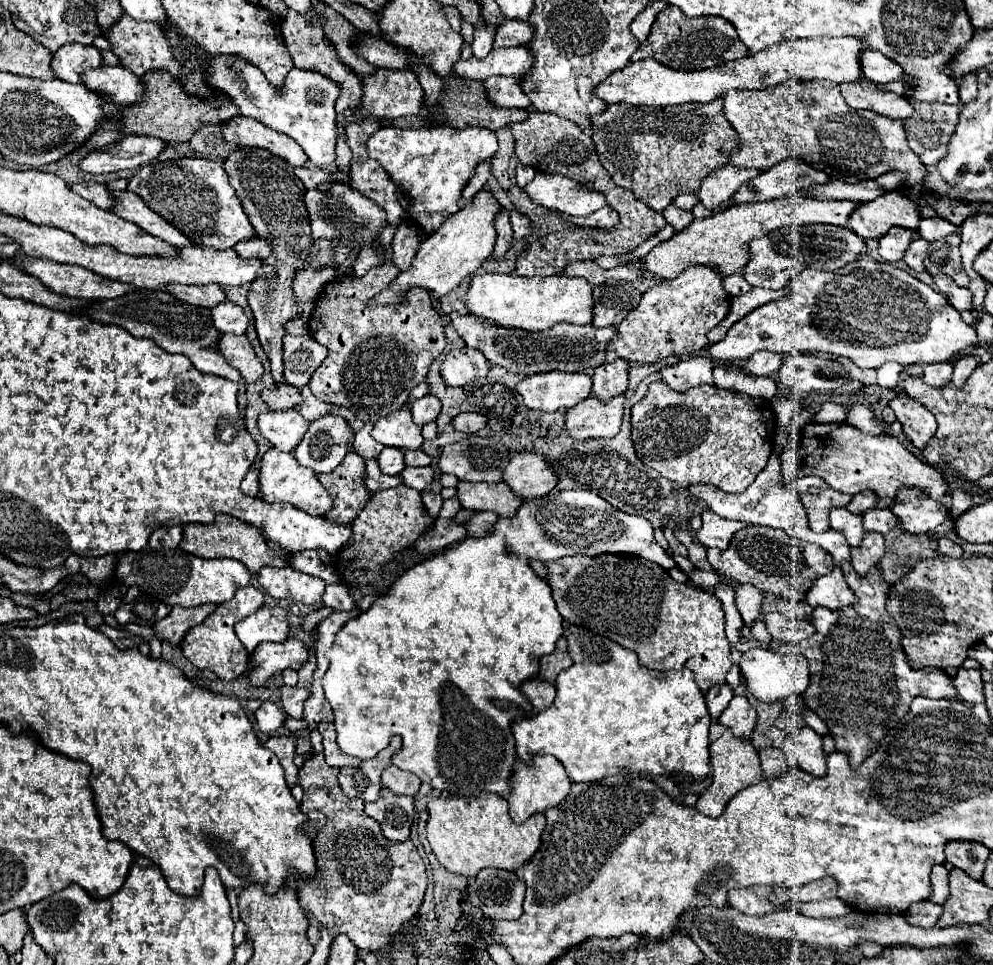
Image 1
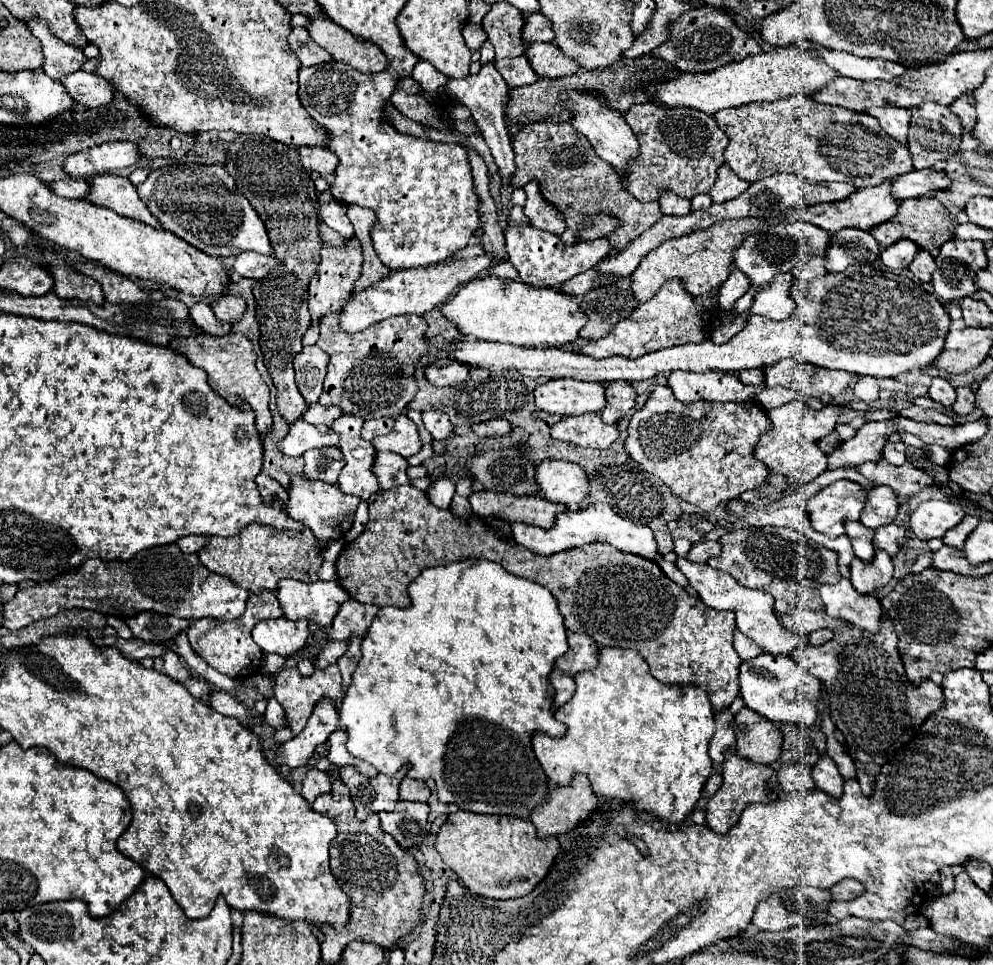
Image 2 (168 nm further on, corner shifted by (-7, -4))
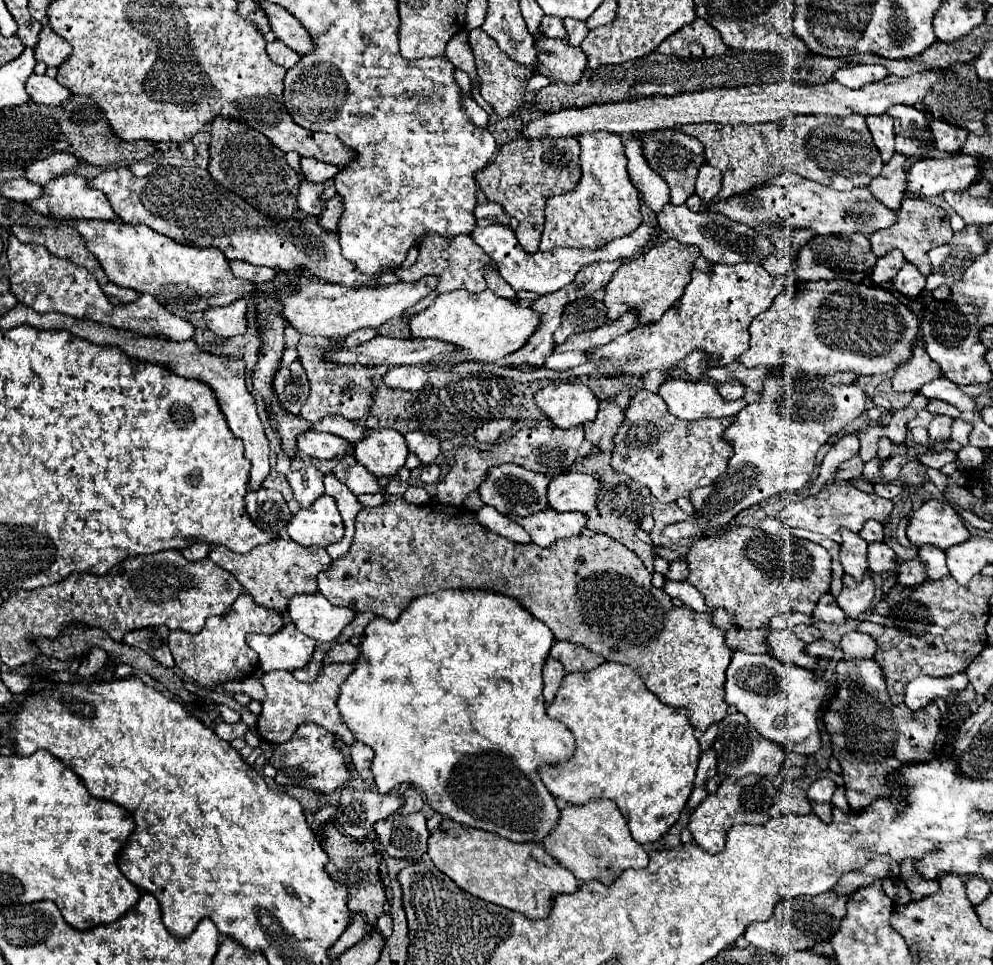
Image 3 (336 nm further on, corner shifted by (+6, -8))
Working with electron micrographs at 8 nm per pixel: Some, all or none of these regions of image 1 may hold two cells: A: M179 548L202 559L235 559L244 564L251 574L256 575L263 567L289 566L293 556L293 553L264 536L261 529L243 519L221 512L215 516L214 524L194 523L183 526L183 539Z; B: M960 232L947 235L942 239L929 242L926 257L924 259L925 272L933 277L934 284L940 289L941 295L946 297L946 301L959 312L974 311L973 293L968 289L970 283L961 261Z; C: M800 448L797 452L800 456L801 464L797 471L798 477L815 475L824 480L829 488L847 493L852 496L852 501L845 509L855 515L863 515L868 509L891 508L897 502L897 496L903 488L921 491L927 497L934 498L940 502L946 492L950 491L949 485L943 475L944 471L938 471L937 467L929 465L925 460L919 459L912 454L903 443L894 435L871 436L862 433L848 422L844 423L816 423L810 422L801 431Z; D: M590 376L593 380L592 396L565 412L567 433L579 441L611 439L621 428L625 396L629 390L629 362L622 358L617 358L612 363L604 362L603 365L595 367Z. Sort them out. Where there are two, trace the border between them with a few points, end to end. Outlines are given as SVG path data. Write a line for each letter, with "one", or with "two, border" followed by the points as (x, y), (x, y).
A: one
B: two, border (933, 277), (936, 275), (946, 275), (957, 286), (967, 288)
C: two, border (853, 495), (866, 488), (870, 489), (877, 497), (876, 507)
D: two, border (625, 394), (617, 395), (606, 403), (592, 396)

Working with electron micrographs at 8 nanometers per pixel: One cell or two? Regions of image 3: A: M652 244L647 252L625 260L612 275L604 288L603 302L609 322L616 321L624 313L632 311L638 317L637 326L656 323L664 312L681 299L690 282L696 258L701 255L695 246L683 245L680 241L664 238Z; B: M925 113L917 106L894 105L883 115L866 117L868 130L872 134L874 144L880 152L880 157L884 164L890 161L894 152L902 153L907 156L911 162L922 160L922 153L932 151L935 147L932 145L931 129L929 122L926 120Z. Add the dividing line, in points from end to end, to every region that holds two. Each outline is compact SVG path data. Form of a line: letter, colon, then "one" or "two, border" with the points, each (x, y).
A: one
B: two, border (887, 113), (893, 120), (895, 151)

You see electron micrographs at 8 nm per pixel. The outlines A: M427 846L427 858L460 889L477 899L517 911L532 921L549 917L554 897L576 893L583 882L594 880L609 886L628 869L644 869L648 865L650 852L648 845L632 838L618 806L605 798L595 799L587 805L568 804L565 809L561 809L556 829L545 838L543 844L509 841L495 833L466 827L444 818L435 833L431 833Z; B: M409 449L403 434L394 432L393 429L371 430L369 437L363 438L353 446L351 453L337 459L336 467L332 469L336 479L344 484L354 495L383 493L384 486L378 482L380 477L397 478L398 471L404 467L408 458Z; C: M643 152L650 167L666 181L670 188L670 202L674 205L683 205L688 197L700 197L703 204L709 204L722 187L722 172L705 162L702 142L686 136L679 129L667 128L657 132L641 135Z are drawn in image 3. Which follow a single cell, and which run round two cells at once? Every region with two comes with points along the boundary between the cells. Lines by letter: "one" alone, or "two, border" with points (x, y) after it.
A: two, border (543, 844), (543, 848), (567, 868), (581, 883)
B: two, border (351, 452), (369, 472), (378, 477)
C: two, border (705, 162), (699, 167), (695, 177), (695, 193)

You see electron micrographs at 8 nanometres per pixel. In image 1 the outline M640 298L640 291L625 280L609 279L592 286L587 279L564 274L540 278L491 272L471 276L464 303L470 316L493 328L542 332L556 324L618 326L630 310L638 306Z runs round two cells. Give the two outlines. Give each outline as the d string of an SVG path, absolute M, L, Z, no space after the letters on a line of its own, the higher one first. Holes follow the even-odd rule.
M491 272L471 276L464 303L470 316L483 320L493 328L542 332L556 324L591 325L592 288L587 279L564 274L540 278Z
M609 279L593 286L592 325L596 328L618 326L630 310L638 306L640 298L640 291L625 280Z

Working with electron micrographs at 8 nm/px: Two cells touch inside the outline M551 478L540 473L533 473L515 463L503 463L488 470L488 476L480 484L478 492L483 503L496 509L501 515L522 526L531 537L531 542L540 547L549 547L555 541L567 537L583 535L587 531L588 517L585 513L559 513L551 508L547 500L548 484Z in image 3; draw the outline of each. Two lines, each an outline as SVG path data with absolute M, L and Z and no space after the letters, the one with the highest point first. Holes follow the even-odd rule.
M503 463L488 470L488 476L480 484L478 492L483 503L496 509L501 515L517 515L528 517L529 515L547 511L551 508L547 500L548 484L551 478L540 473L533 473L515 463Z
M552 508L528 517L509 515L509 519L522 526L522 529L531 537L531 542L540 547L549 547L555 541L583 535L588 525L588 517L585 513L559 513Z

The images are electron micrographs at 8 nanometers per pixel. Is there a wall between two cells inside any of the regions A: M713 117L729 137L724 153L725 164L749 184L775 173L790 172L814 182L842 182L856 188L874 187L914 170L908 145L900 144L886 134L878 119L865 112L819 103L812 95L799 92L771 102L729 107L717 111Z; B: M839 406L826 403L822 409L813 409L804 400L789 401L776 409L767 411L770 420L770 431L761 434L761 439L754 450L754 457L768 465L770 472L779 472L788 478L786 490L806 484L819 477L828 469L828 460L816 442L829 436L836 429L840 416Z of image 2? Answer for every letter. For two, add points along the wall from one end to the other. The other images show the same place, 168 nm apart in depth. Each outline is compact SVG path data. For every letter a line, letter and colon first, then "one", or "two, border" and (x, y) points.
A: one
B: one

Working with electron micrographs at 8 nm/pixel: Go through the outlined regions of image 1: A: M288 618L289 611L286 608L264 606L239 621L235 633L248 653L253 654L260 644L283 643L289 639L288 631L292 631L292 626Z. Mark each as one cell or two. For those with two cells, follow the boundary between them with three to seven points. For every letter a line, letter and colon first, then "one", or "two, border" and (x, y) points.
A: one

